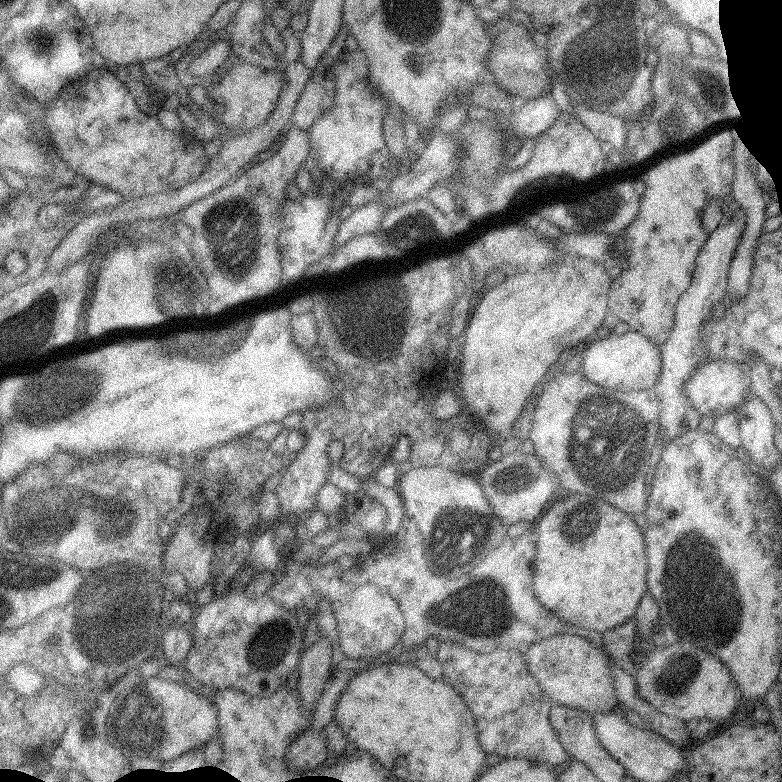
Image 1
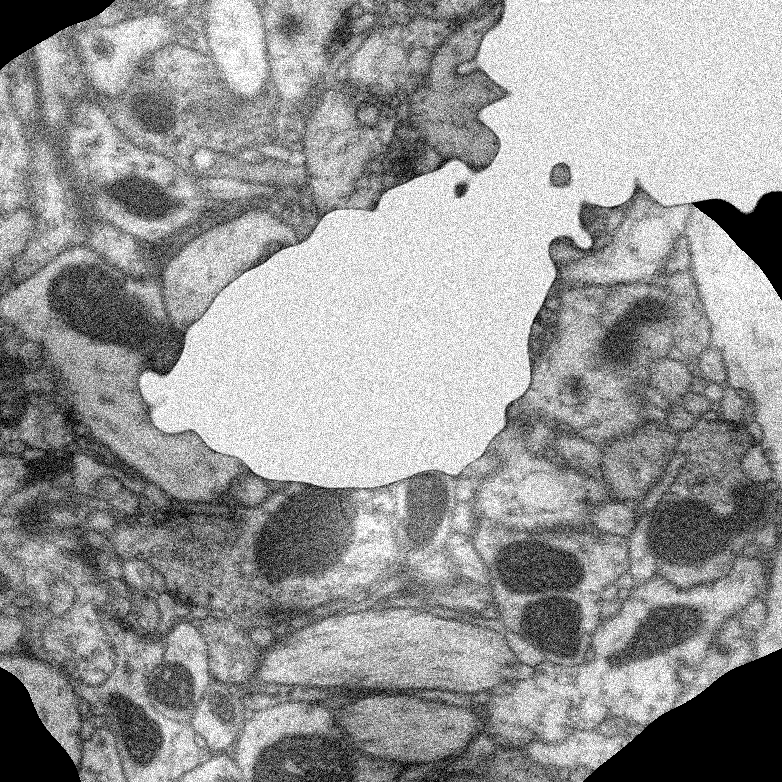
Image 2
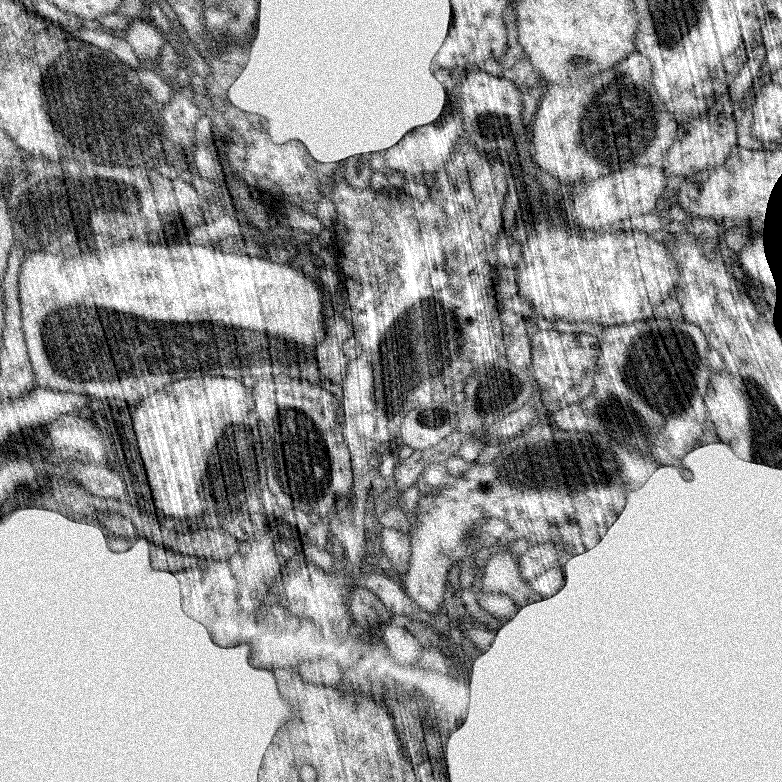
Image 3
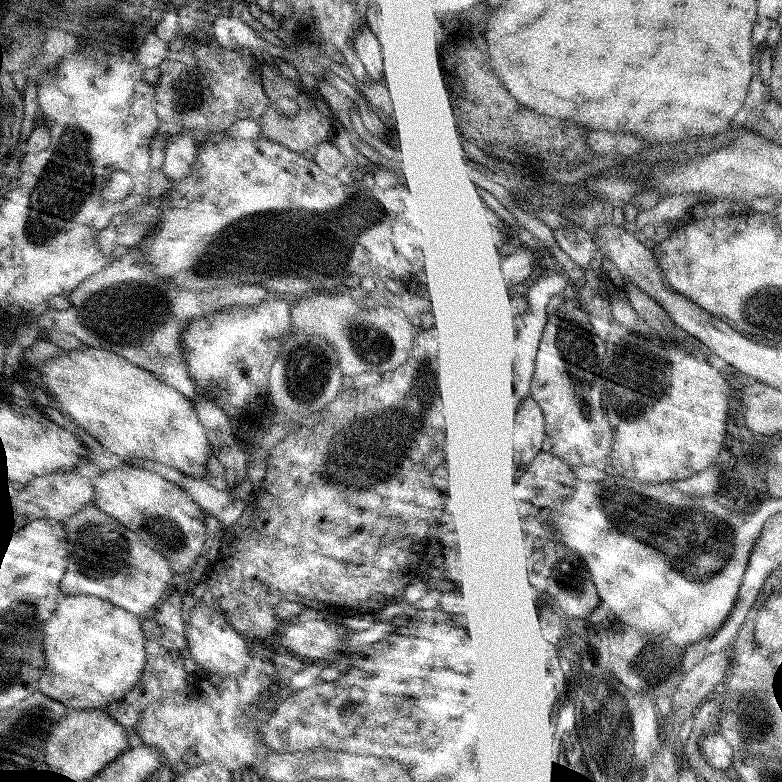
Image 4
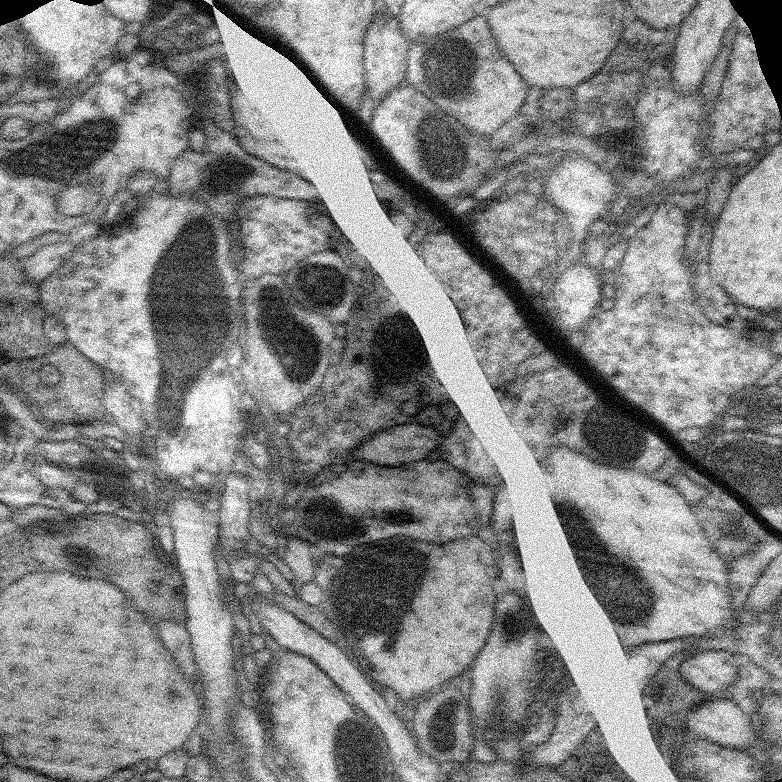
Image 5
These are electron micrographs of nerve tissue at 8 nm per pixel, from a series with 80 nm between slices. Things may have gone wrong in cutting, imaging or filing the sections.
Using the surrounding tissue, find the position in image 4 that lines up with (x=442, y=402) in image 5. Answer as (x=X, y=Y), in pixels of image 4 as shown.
(x=432, y=479)

